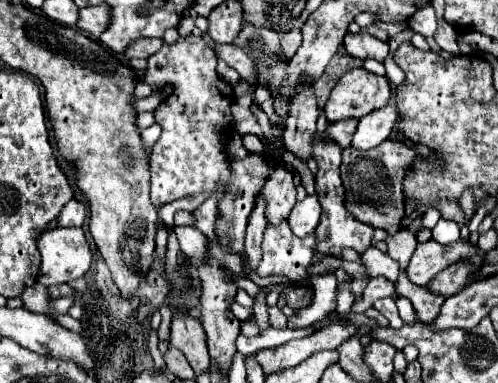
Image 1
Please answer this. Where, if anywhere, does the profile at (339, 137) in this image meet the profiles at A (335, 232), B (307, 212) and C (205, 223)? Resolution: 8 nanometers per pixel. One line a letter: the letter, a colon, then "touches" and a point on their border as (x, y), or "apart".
A: touches (329, 141)
B: apart
C: apart

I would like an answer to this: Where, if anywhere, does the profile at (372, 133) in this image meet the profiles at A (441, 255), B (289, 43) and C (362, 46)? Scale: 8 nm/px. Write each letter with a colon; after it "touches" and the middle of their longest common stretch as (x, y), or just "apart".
A: apart
B: apart
C: apart

